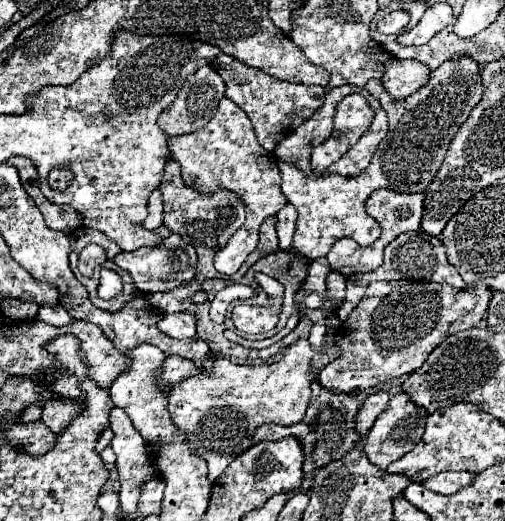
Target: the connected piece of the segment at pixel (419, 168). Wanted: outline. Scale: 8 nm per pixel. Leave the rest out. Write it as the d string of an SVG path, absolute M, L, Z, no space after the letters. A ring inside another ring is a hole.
M461 53L453 59L443 61L441 67L433 69L425 87L405 99L391 99L383 83L377 79L367 83L367 91L387 111L389 133L379 143L375 157L359 177L333 175L333 183L329 183L329 171L313 171L313 175L309 175L303 173L297 165L287 163L285 159L275 159L283 179L281 191L297 211L293 249L303 253L311 261L325 257L333 243L341 237L349 237L359 245L371 245L379 237L381 231L377 227L377 221L363 213L365 199L375 189L417 193L429 187L437 173L437 167L441 167L441 159L445 157L447 145L451 143L453 135L469 117L473 107L481 101L483 85L481 69L475 59ZM329 187L333 187L333 211L329 211Z

